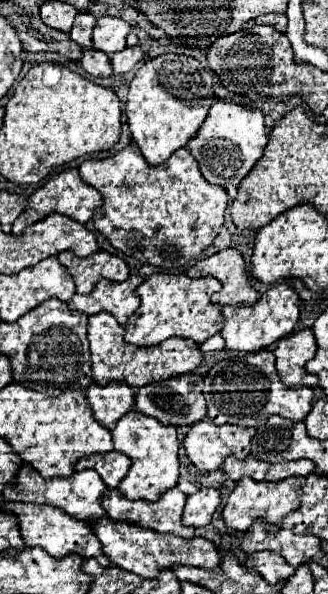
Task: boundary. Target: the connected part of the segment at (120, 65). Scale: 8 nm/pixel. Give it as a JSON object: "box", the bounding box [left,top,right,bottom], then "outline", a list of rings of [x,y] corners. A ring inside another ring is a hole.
{"box":[111,47,143,73],"outline":[[[127,47],[127,49],[111,55],[111,63],[113,63],[115,73],[129,73],[141,59],[143,59],[143,51],[139,47],[135,47],[135,49]]]}

